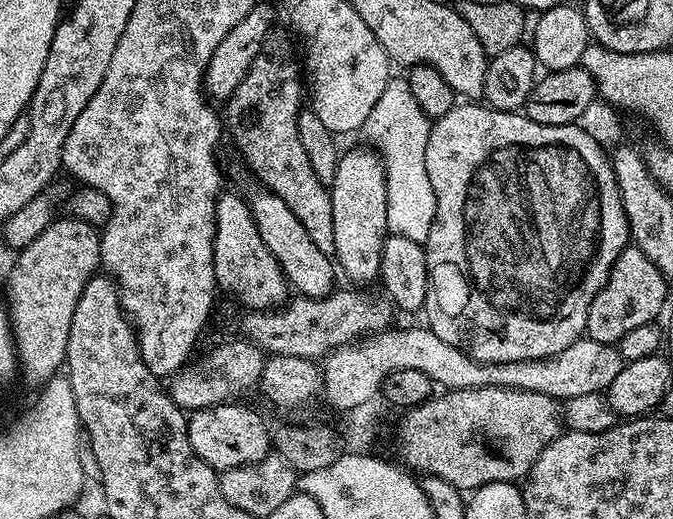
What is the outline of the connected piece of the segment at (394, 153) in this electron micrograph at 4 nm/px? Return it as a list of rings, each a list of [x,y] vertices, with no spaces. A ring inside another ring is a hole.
[[[404,78],[389,79],[386,90],[382,90],[382,98],[378,98],[378,102],[374,102],[374,110],[370,110],[370,116],[366,118],[362,127],[362,134],[369,140],[367,143],[375,149],[380,161],[384,163],[388,231],[402,238],[410,238],[419,244],[423,244],[430,234],[430,226],[434,222],[436,213],[434,186],[430,186],[430,174],[426,174],[426,142],[431,129],[429,116],[422,110],[418,98],[414,98],[407,79]]]

